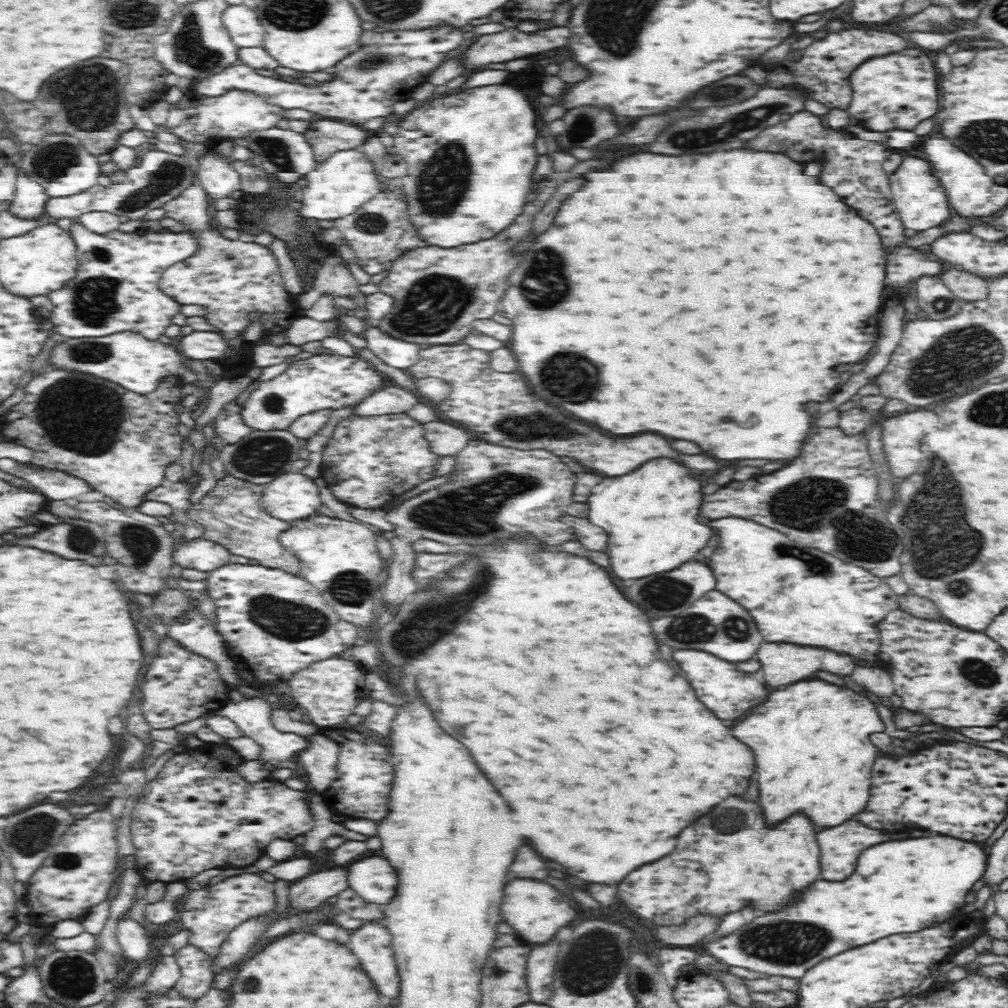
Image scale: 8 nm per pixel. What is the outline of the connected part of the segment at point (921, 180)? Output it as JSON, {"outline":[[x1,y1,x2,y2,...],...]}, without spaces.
{"outline":[[906,156,900,168,894,174,890,174,889,185,894,206,906,228,912,228,920,233,939,227,954,215,944,188,939,178,933,175,927,160,916,158,916,156]]}

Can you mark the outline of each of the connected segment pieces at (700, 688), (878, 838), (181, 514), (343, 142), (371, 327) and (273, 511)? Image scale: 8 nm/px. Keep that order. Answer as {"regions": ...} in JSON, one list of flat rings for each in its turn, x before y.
{"regions":[[[674,650,674,660,678,662,684,678,692,684,698,698,720,718,720,720,736,720,744,716,752,706,758,706,766,700,766,686,754,678,754,674,740,672,736,664,724,662,720,658,712,658,712,654,704,650]],[[848,820,818,834,824,880,846,880,856,870,856,860,868,846,890,840,882,830,872,830,862,822]],[[165,480,163,484,156,486,155,489,148,492,146,499,170,504,173,508,173,517,176,518,178,522,182,522,182,524,188,524,190,517,186,515,186,510,192,506,190,503,192,484,196,484,196,481,184,483,182,481,172,482]],[[337,119,314,120,309,126,303,135,308,138,314,156,320,158,318,163,323,161,322,158,330,158,338,150,358,148,360,144,364,144,366,138,377,134,363,126]],[[367,319,367,323,368,328,363,337,368,342,368,356,374,360,380,360,390,368,402,368,405,371,418,362,419,344,382,333,374,320]],[[290,470,264,485,262,504,272,517,294,523,324,510,321,500,314,478]]]}

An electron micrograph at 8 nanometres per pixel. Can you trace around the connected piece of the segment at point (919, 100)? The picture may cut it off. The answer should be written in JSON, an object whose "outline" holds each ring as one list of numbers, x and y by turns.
{"outline":[[908,48,904,54,894,54,892,58,872,58,863,62,864,66,852,72,852,104,848,112,860,122,860,126,876,132,884,130,914,130,914,126,926,118,933,118,938,106,938,69,934,61,920,48]]}

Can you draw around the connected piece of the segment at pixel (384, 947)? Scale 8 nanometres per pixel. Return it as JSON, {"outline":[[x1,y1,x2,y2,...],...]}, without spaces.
{"outline":[[368,922,350,934,350,950,358,954,362,968,376,984,378,992,396,998,400,992,400,978,392,949,392,934,384,924]]}

